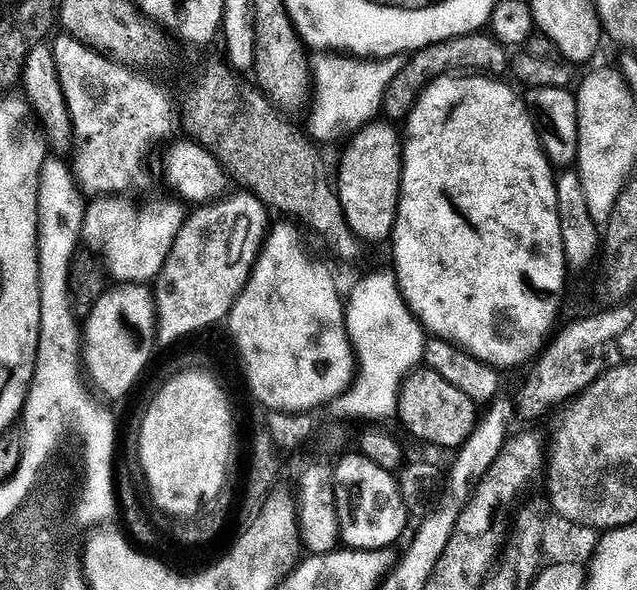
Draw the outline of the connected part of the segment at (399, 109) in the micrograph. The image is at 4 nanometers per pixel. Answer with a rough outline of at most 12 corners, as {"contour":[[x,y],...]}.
{"contour":[[470,32],[423,46],[396,71],[383,114],[404,119],[418,91],[468,58],[505,66],[501,43]]}

